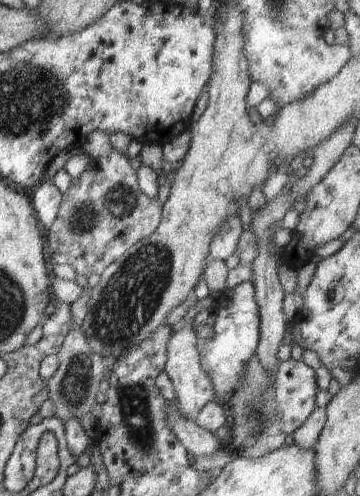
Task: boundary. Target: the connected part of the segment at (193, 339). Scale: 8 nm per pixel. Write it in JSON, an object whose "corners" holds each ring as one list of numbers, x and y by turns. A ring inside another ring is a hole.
{"corners":[[180,321,181,326,172,326,171,338,167,340,167,364,164,371,171,379,175,390,174,408,181,412,183,418,195,421,201,408,208,402,217,400,213,382,202,367,200,354,197,351,197,334,193,328,193,322]]}

